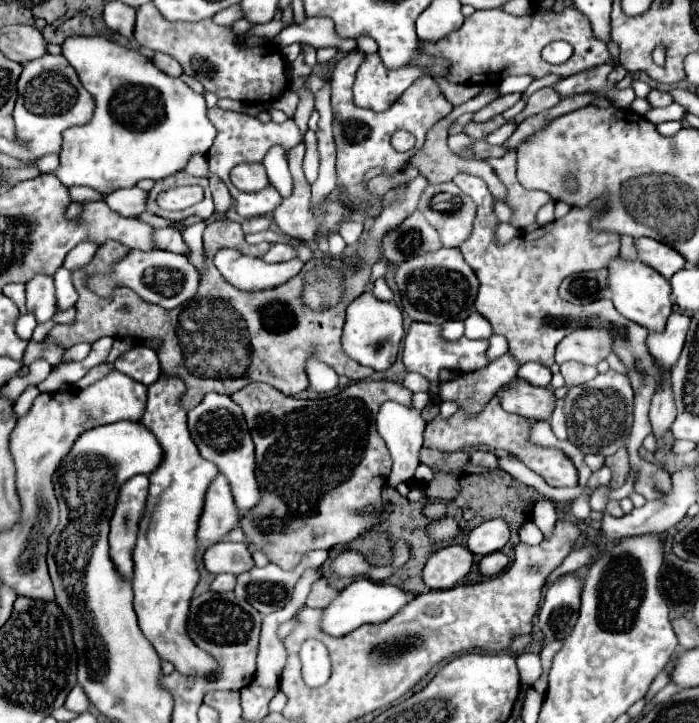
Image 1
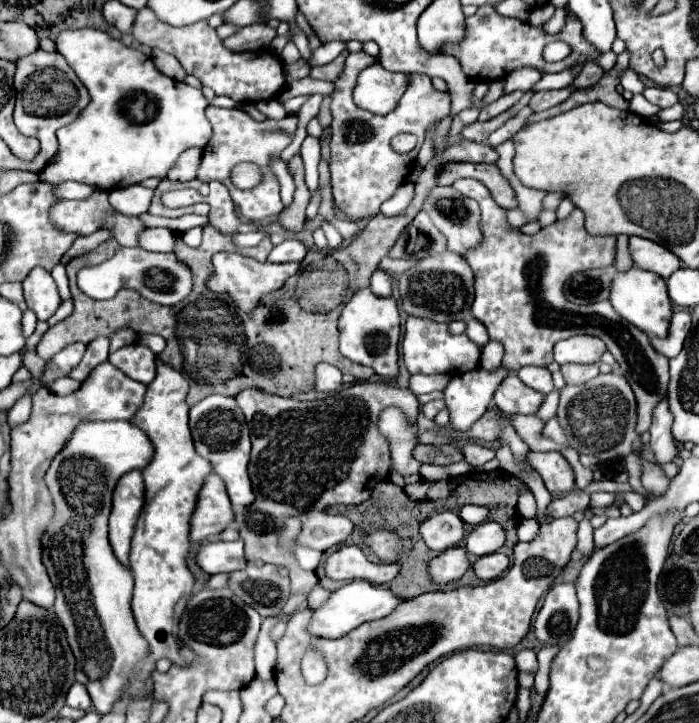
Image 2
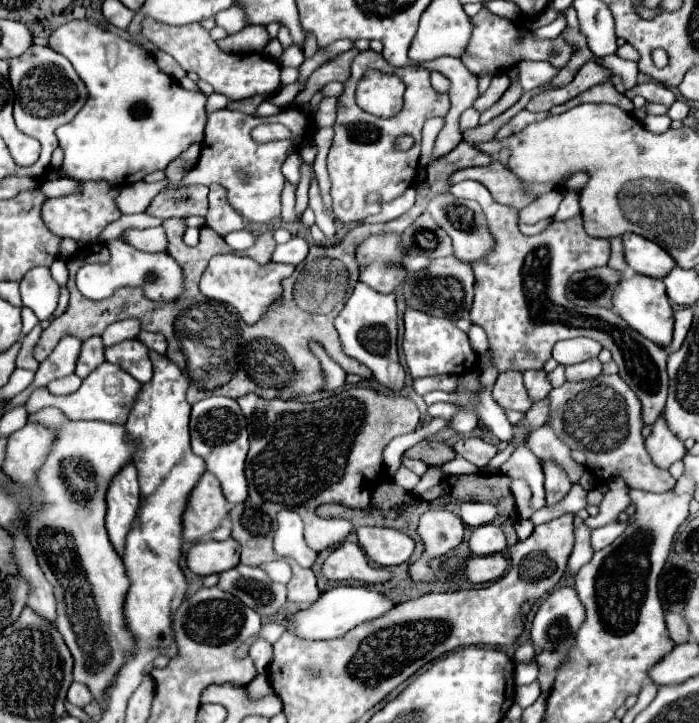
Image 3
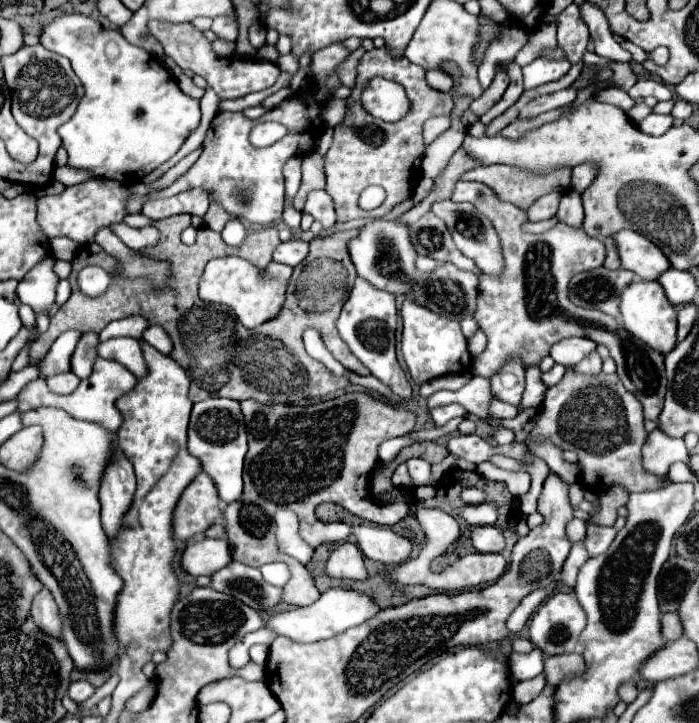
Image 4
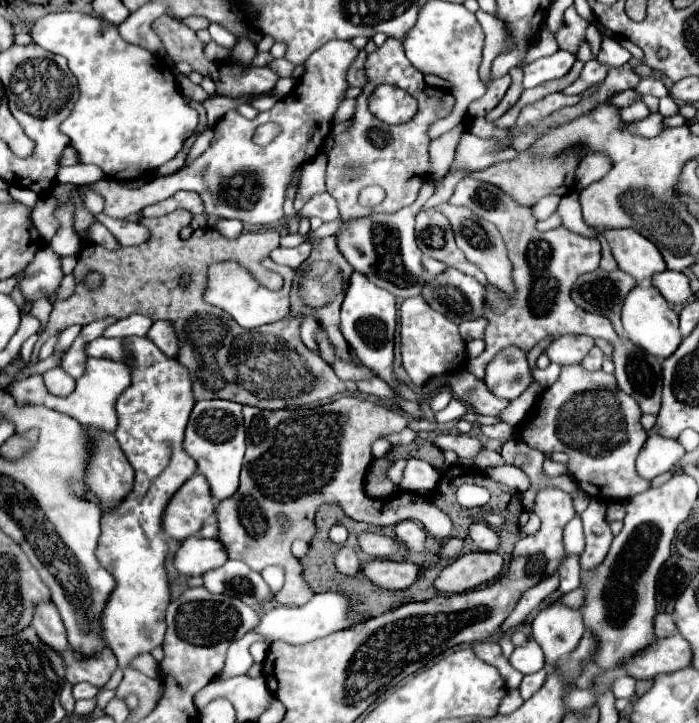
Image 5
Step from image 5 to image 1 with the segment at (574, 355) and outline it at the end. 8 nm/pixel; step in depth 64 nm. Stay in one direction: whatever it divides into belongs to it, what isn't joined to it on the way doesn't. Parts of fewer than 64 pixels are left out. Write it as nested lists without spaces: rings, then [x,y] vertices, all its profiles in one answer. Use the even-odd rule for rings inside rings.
[[[580,328],[568,334],[556,346],[556,362],[564,364],[568,360],[576,360],[580,364],[596,366],[612,352],[610,348],[610,334],[604,330],[594,328]]]

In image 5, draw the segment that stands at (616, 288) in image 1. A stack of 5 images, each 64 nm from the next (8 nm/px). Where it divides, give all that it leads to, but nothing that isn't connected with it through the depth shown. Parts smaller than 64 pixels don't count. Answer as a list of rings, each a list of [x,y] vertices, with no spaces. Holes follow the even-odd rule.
[[[636,286],[628,298],[624,300],[622,308],[622,324],[626,336],[640,348],[644,348],[648,354],[656,358],[668,358],[682,342],[680,328],[678,328],[678,314],[668,306],[668,302],[660,296],[660,292],[654,286]]]

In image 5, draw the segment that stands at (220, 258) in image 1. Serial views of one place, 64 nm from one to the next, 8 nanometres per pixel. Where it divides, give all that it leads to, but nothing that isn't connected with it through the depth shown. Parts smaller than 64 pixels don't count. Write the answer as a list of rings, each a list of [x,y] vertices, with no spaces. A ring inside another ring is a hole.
[[[264,258],[262,264],[268,270],[278,272],[284,278],[284,288],[278,292],[272,292],[268,288],[262,288],[256,284],[256,280],[238,264],[234,262],[224,262],[224,264],[214,264],[210,266],[210,278],[208,278],[208,292],[206,292],[206,300],[216,300],[214,304],[218,308],[222,308],[226,314],[232,316],[232,320],[236,320],[242,328],[256,328],[262,324],[270,324],[276,320],[284,320],[284,316],[288,316],[286,312],[286,276],[292,276],[292,268],[288,266],[278,266],[274,264],[270,258]]]

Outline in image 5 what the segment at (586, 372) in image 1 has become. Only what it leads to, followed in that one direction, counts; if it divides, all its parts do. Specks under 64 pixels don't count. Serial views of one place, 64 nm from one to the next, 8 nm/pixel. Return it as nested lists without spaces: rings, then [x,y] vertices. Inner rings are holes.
[[[594,346],[580,364],[582,364],[586,370],[600,370],[600,368],[602,368],[602,362],[604,362],[604,354],[602,354],[602,350],[600,350],[598,346]]]

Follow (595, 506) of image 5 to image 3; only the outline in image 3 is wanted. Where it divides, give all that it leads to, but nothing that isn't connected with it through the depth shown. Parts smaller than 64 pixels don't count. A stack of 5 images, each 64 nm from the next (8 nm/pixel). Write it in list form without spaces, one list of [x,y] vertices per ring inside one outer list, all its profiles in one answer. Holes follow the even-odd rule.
[[[614,522],[614,524],[608,524],[608,526],[602,526],[602,528],[596,528],[592,530],[592,550],[598,552],[602,548],[606,548],[608,544],[612,544],[624,530],[626,530],[628,524],[620,524],[620,522]]]

